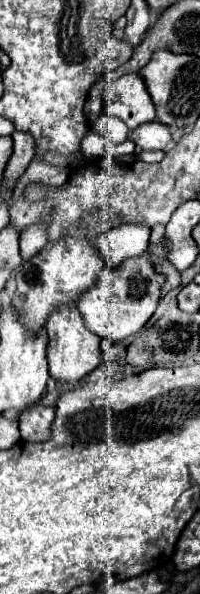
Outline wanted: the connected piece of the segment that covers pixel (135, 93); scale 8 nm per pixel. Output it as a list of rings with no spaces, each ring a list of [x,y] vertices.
[[[127,74],[103,90],[103,112],[123,120],[129,130],[155,120],[155,106],[139,74]]]

